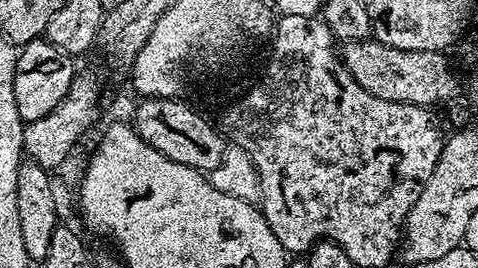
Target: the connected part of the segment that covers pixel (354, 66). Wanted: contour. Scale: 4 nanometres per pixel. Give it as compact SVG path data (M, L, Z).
M348 41L343 47L342 67L346 75L348 70L347 78L382 101L409 103L432 109L435 103L448 103L460 95L460 79L452 72L447 54L394 49L375 41Z

